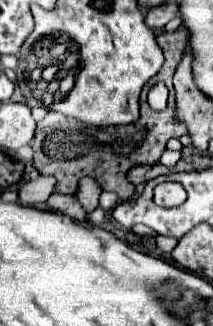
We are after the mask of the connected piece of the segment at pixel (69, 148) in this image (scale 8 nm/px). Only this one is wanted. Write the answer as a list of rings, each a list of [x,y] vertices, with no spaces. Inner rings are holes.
[[[180,27],[174,33],[158,33],[158,45],[164,51],[164,65],[162,69],[144,85],[142,89],[142,113],[140,119],[128,125],[118,125],[118,127],[90,127],[88,123],[82,123],[78,119],[70,119],[62,113],[48,111],[42,121],[38,121],[36,127],[36,137],[32,141],[34,147],[34,167],[42,175],[52,175],[56,177],[56,191],[58,193],[74,193],[76,183],[80,177],[90,175],[94,177],[104,191],[114,191],[122,201],[128,201],[136,187],[126,181],[126,173],[134,165],[156,165],[166,149],[166,141],[170,137],[182,137],[186,135],[186,127],[174,119],[174,87],[172,87],[172,75],[186,51],[188,45],[188,35],[186,27]],[[164,81],[170,89],[170,99],[168,99],[168,109],[166,111],[152,111],[146,103],[146,93],[148,89],[156,83]]]

